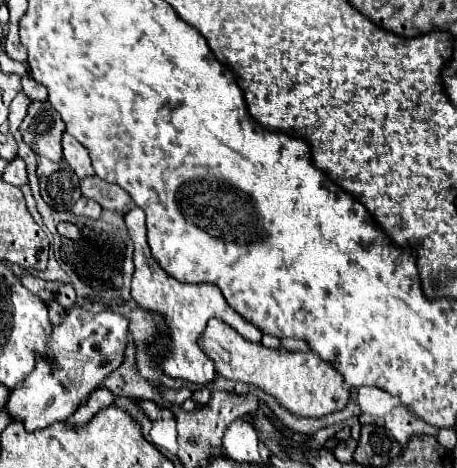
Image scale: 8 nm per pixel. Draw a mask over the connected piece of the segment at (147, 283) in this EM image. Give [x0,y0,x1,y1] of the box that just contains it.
[125,207,263,385]

